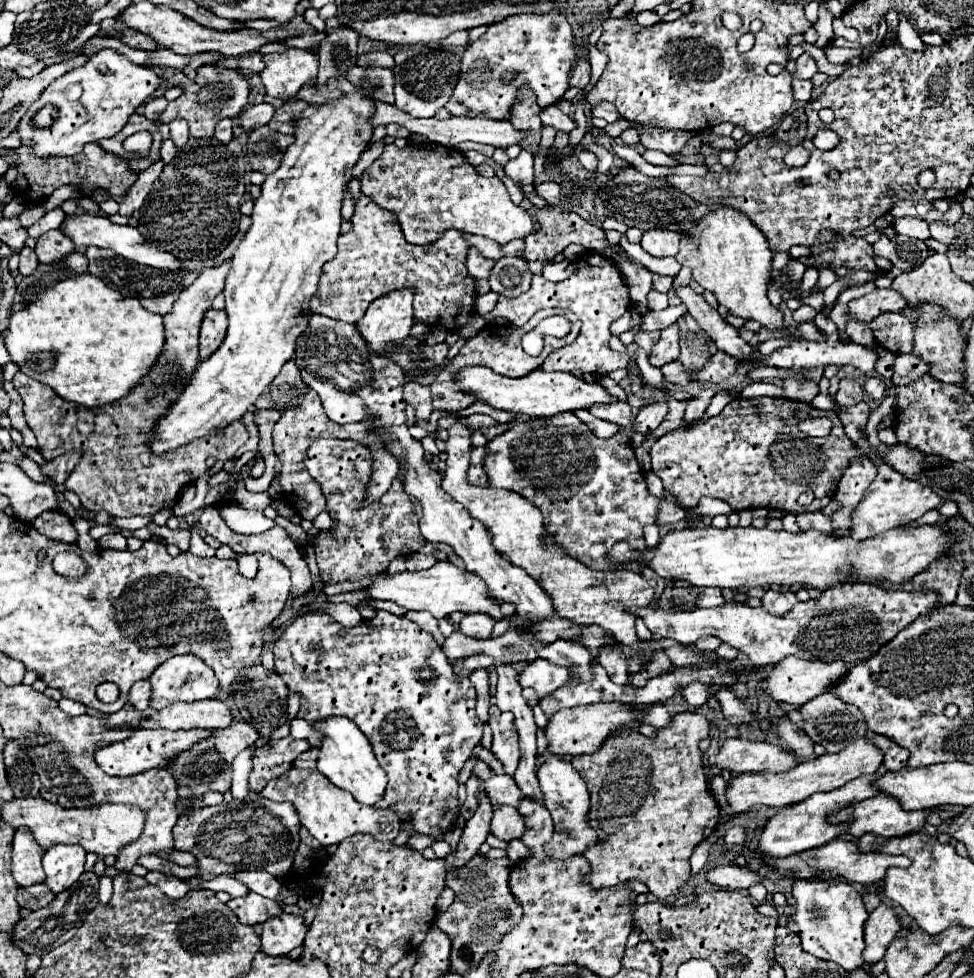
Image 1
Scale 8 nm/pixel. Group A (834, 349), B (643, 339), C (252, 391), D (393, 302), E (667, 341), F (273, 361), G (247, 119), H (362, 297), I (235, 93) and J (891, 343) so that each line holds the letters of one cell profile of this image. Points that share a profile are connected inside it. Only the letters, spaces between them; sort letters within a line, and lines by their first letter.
A
B
C F
D
E
G
H
I
J

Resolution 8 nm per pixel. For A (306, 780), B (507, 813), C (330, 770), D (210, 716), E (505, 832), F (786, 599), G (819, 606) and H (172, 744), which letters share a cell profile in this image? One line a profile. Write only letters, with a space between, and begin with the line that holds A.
A
B E
C
D
F
G
H

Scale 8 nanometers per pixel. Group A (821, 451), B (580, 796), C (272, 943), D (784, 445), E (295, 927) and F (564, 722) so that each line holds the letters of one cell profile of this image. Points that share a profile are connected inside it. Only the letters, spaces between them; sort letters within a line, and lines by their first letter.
A D
B
C E
F

